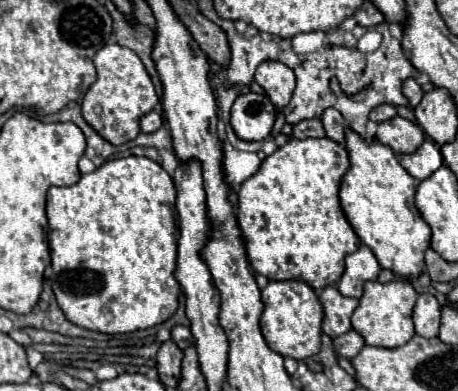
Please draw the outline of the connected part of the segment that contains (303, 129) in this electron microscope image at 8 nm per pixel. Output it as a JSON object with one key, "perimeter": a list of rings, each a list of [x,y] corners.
{"perimeter":[[[311,118],[311,120],[301,120],[293,126],[293,138],[323,138],[325,136],[325,130],[321,126],[321,120],[319,118]]]}

